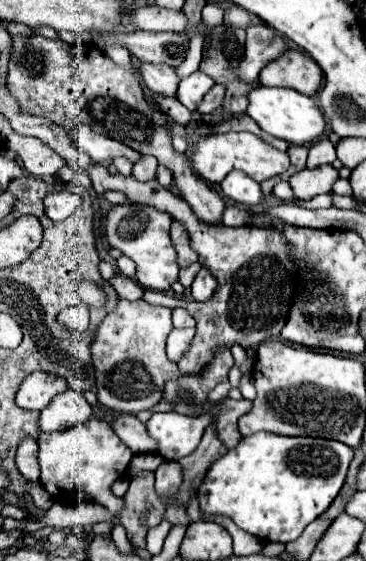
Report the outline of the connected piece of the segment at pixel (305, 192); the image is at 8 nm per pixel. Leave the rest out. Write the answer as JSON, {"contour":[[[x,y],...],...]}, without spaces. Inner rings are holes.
{"contour":[[[321,165],[317,169],[303,169],[289,177],[289,185],[297,199],[311,199],[319,193],[331,193],[331,185],[337,179],[337,171],[331,165]]]}

